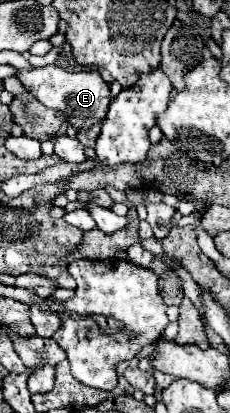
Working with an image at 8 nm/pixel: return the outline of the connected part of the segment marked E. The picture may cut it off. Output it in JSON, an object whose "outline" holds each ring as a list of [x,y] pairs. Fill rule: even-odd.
{"outline":[[[48,65],[48,67],[40,67],[40,69],[32,69],[32,71],[18,71],[18,79],[22,81],[22,85],[48,109],[60,111],[66,117],[74,117],[74,127],[80,131],[86,127],[92,127],[94,123],[102,123],[106,119],[106,111],[110,105],[110,85],[100,77],[98,71],[80,71],[80,73],[72,73],[66,71],[62,67],[56,65]]]}

